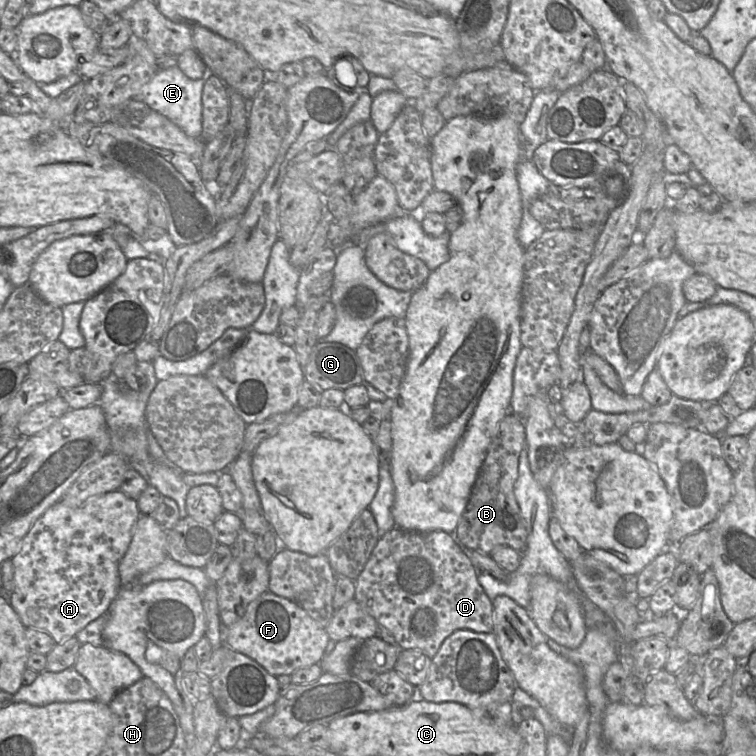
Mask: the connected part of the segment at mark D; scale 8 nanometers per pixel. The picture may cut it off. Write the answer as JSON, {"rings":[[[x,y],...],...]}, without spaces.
{"rings":[[[394,527],[378,539],[378,542],[364,569],[355,580],[355,600],[376,620],[379,627],[386,628],[393,635],[401,650],[420,650],[428,657],[433,658],[438,652],[443,641],[456,630],[468,629],[479,633],[493,633],[494,622],[492,601],[479,584],[477,575],[477,569],[472,565],[470,559],[464,554],[462,549],[453,540],[449,533],[442,530],[433,530],[428,532],[406,531],[398,527]]]}

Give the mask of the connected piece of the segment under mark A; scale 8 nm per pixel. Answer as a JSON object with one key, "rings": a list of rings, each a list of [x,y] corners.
{"rings":[[[119,490],[76,507],[63,503],[49,507],[11,559],[14,590],[9,602],[23,625],[46,631],[58,644],[106,614],[121,589],[119,564],[140,515],[136,501]]]}

